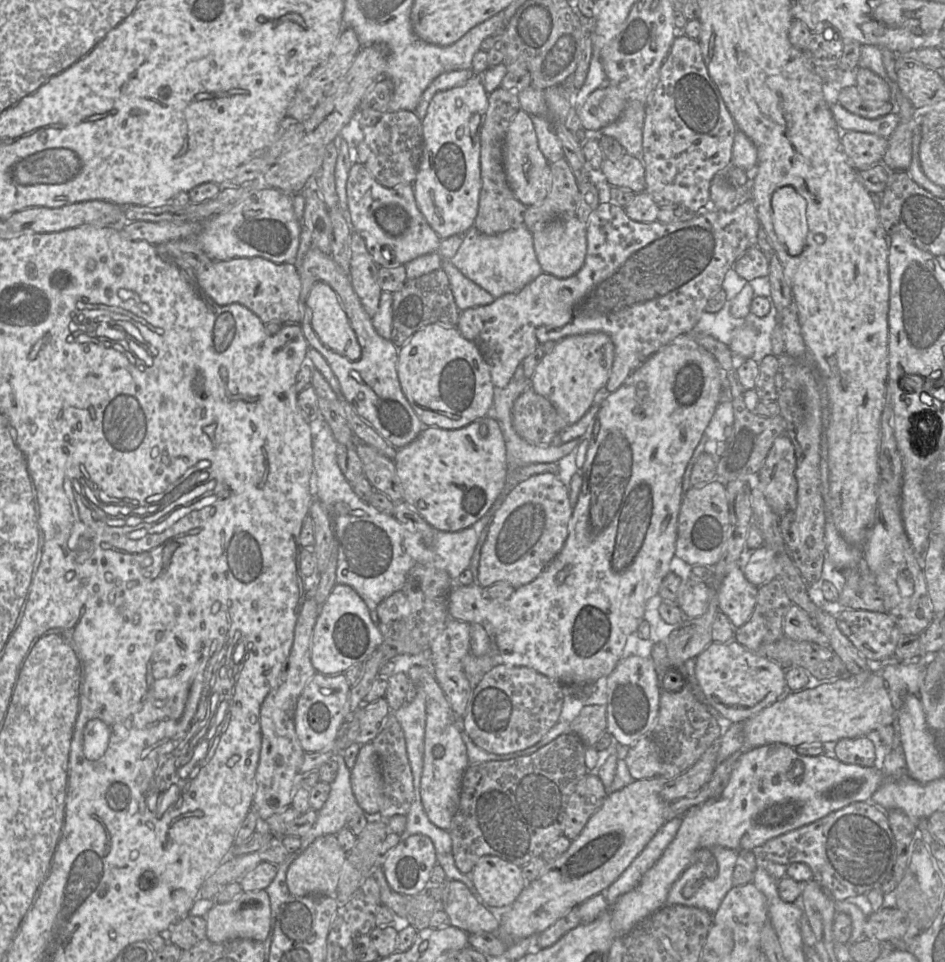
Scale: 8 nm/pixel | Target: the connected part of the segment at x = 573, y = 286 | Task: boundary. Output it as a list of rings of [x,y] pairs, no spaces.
[[[746,199],[731,211],[724,211],[709,207],[699,213],[696,213],[696,215],[690,220],[672,223],[663,223],[657,220],[653,222],[634,221],[627,216],[624,207],[610,201],[606,203],[599,203],[598,207],[588,218],[586,225],[587,252],[584,264],[577,273],[568,278],[557,278],[551,274],[543,272],[517,293],[503,295],[496,298],[489,305],[473,307],[461,311],[456,328],[465,339],[473,342],[479,349],[484,360],[489,366],[491,380],[494,387],[506,387],[513,379],[516,368],[519,365],[522,365],[524,358],[533,353],[538,346],[545,344],[548,341],[557,343],[561,339],[568,336],[590,332],[603,332],[611,338],[614,345],[614,361],[609,374],[608,382],[606,384],[606,390],[609,393],[615,392],[633,373],[633,371],[644,363],[650,356],[672,343],[672,341],[677,337],[687,334],[694,329],[703,312],[705,312],[708,300],[713,295],[723,290],[722,283],[727,271],[733,267],[734,262],[747,249],[756,245],[757,232],[759,230],[759,221],[752,199]]]

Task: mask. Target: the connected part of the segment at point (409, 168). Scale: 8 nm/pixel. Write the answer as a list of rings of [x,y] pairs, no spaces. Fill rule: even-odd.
[[[386,112],[378,123],[364,131],[358,144],[358,163],[363,164],[373,178],[386,188],[410,185],[414,182],[423,151],[423,131],[415,112]]]

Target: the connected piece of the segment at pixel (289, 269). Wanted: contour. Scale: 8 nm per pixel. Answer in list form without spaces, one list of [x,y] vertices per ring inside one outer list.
[[[262,257],[212,261],[195,270],[195,278],[203,293],[214,303],[239,303],[256,314],[264,324],[300,324],[304,318],[300,299],[302,284],[293,263],[274,263]]]

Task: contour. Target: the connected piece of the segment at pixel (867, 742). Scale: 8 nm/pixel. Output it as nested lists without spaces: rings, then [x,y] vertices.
[[[866,736],[837,741],[835,755],[837,760],[845,764],[871,767],[876,762],[874,742]]]

